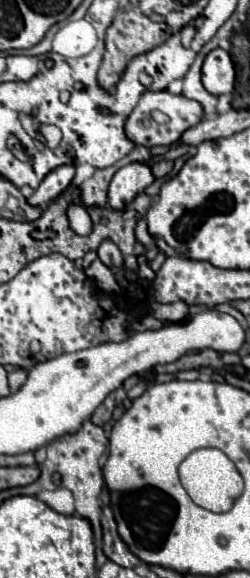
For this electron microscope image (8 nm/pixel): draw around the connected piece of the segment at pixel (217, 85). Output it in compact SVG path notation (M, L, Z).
M216 48L206 56L202 66L202 82L214 96L230 94L234 90L234 64L226 50Z

